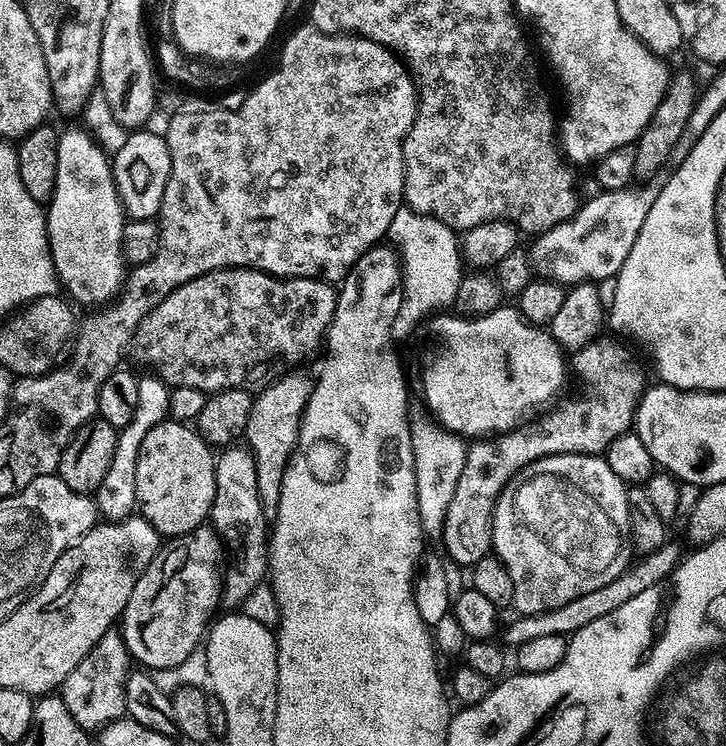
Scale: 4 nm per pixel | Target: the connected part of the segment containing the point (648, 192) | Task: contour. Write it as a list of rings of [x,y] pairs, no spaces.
[[[649,179],[645,184],[648,184],[645,186],[645,188],[629,186],[623,188],[622,190],[614,190],[613,192],[606,192],[603,190],[597,191],[597,196],[590,197],[589,200],[585,202],[585,204],[583,201],[583,203],[577,207],[575,214],[573,214],[573,216],[571,216],[571,218],[566,222],[562,222],[550,230],[539,233],[539,235],[533,239],[536,241],[533,242],[532,248],[530,247],[530,259],[535,275],[546,280],[552,280],[555,284],[563,284],[565,286],[583,284],[585,282],[601,282],[600,280],[611,281],[613,278],[615,278],[616,275],[619,274],[622,265],[624,265],[626,262],[626,254],[630,254],[630,250],[634,246],[634,238],[638,238],[638,230],[642,230],[642,222],[646,222],[646,214],[650,210],[650,206],[654,206],[654,198],[658,198],[658,194],[660,193],[661,181],[659,179]]]

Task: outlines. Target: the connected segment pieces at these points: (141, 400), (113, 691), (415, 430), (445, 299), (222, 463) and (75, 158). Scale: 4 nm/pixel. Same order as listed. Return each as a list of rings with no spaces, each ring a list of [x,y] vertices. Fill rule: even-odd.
[[[144,374],[138,379],[138,410],[134,410],[134,418],[125,428],[119,429],[114,458],[110,458],[110,470],[106,470],[106,478],[102,478],[102,486],[94,493],[96,511],[105,521],[122,521],[137,511],[136,487],[134,486],[134,470],[138,470],[138,450],[145,440],[146,434],[154,430],[166,419],[169,419],[170,389],[159,376]]]
[[[111,630],[102,634],[94,650],[90,650],[90,654],[86,654],[74,670],[70,670],[58,689],[58,695],[66,702],[70,714],[74,714],[74,720],[80,726],[86,730],[99,730],[109,721],[119,720],[125,715],[124,688],[133,664],[123,631]]]
[[[428,422],[419,428],[414,426],[411,430],[411,444],[414,450],[416,497],[419,499],[419,518],[426,534],[443,533],[446,512],[450,508],[451,499],[454,498],[455,487],[458,486],[459,475],[465,466],[467,441],[439,423]]]
[[[401,206],[388,227],[389,241],[397,248],[403,274],[403,298],[395,312],[392,337],[395,341],[408,339],[421,324],[438,311],[447,309],[456,300],[458,286],[464,275],[464,260],[455,232],[433,216],[422,215],[412,208]]]
[[[241,446],[225,447],[216,456],[216,493],[212,503],[211,527],[226,541],[230,567],[224,574],[222,604],[225,609],[236,610],[268,574],[268,538],[270,520],[258,498],[258,474],[251,451]]]
[[[85,129],[64,130],[60,135],[58,173],[45,220],[52,261],[63,289],[86,304],[111,301],[126,279],[126,213],[112,177],[109,153]]]

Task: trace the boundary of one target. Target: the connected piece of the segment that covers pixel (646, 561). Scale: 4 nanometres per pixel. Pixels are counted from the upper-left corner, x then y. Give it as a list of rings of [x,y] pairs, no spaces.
[[[673,542],[664,543],[660,549],[643,555],[633,566],[614,578],[614,582],[606,582],[599,590],[593,590],[590,594],[582,594],[582,598],[574,598],[574,602],[566,602],[566,606],[558,606],[558,610],[546,610],[538,614],[517,615],[517,620],[512,620],[503,629],[503,643],[508,646],[515,646],[522,642],[530,642],[534,638],[542,638],[546,634],[558,634],[559,636],[571,637],[572,633],[582,630],[589,622],[595,622],[597,618],[603,618],[605,614],[611,614],[618,610],[622,602],[630,602],[630,598],[640,596],[642,590],[650,590],[663,585],[671,577],[672,573],[679,569],[682,563],[680,548]]]

